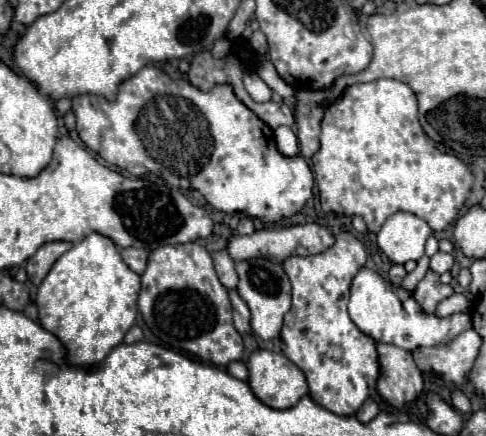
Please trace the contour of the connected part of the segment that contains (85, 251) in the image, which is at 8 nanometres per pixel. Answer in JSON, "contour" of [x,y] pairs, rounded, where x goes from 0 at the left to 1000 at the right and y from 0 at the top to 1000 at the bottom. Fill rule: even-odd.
{"contour":[[[191,532],[138,573],[84,647],[72,688],[80,739],[93,757],[121,771],[146,835],[200,835],[253,784],[261,757],[278,743],[286,661],[290,633],[249,596],[237,555]]]}

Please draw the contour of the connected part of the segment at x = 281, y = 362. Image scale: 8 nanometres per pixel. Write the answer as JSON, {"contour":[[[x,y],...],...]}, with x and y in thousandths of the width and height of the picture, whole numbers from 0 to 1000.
{"contour":[[[525,803],[508,826],[508,844],[512,844],[508,881],[516,885],[521,904],[558,936],[578,936],[578,940],[599,936],[615,922],[619,908],[628,908],[636,899],[623,853],[582,812],[570,812],[558,803]]]}

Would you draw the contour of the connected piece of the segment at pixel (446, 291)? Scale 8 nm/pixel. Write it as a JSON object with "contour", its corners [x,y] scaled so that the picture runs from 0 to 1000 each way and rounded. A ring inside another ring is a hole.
{"contour":[[[883,619],[874,628],[874,638],[850,665],[854,688],[866,697],[866,706],[874,716],[895,716],[899,697],[907,688],[916,688],[920,679],[928,679],[928,674],[932,674],[932,661],[924,651],[907,651],[903,647],[903,628],[895,628],[891,619]]]}

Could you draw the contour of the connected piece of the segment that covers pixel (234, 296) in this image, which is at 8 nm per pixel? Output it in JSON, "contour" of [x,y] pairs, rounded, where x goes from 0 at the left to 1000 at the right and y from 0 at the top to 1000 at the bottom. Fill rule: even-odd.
{"contour":[[[479,661],[471,665],[471,683],[475,683],[475,697],[479,697],[479,739],[484,739],[484,752],[492,766],[504,766],[504,761],[516,761],[516,748],[512,748],[512,706],[508,697],[496,688],[492,670]]]}

